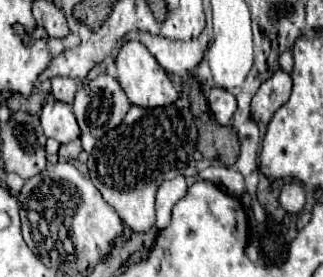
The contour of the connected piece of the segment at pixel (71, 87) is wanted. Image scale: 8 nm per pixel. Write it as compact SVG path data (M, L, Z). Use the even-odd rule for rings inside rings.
M52 78L52 96L56 100L72 104L76 90L78 90L76 80L72 80L72 78Z

